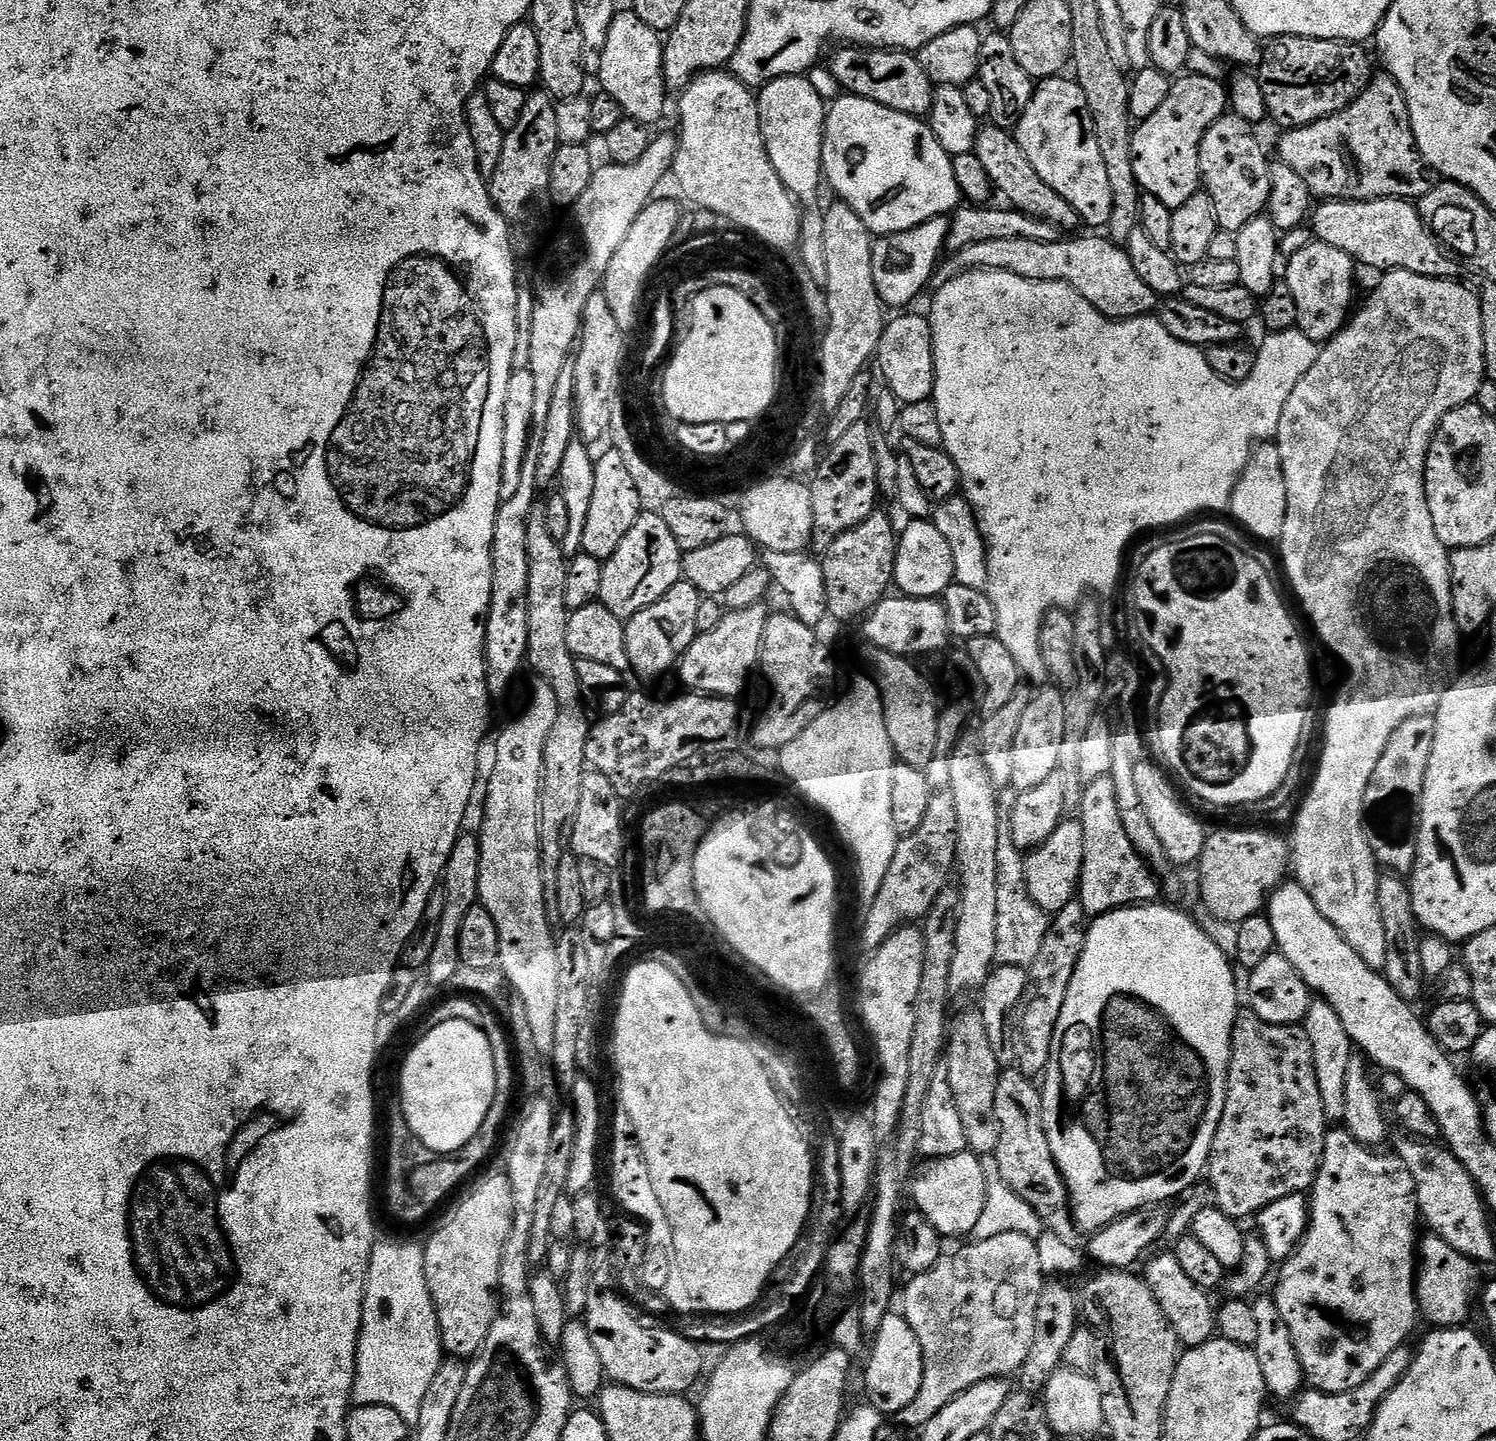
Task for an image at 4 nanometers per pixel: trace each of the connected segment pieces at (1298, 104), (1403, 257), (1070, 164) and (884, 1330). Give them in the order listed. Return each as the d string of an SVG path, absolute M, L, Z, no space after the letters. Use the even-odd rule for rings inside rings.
M1278 36L1263 45L1258 65L1258 79L1266 98L1271 123L1281 124L1281 129L1301 128L1318 122L1354 102L1358 94L1374 75L1372 60L1363 43L1350 40L1319 40L1305 36Z
M1326 200L1315 205L1310 216L1312 235L1319 243L1338 246L1357 265L1377 268L1377 273L1409 272L1423 276L1447 277L1455 270L1457 261L1447 260L1446 249L1435 236L1432 235L1424 219L1420 217L1419 207L1406 200Z
M1064 74L1047 76L1033 87L1030 106L1026 106L1026 114L1016 123L1014 135L1042 182L1054 194L1062 194L1074 206L1081 221L1092 227L1089 229L1104 230L1110 222L1113 205L1109 175L1099 150L1098 134L1094 134L1090 106L1086 106L1086 94L1082 94L1078 81L1066 77Z
M890 1314L882 1318L882 1326L874 1334L876 1340L872 1344L872 1353L868 1356L868 1365L864 1368L864 1388L868 1391L867 1403L877 1408L885 1417L895 1417L910 1402L914 1402L914 1397L918 1395L918 1390L922 1390L922 1346L918 1346L918 1338L914 1330L906 1323L903 1315Z

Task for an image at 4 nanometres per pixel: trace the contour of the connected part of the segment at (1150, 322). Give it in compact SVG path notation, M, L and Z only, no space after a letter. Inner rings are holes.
M969 270L935 289L934 295L930 315L932 353L936 363L934 403L938 410L938 422L942 426L943 449L950 454L954 466L958 466L962 496L972 507L985 542L988 559L986 591L998 614L995 635L1002 646L1010 650L1010 658L1014 658L1023 679L1025 676L1029 685L1044 686L1050 680L1040 649L1040 628L1044 624L1044 615L1053 610L1075 609L1089 594L1098 594L1094 592L1114 591L1120 580L1124 551L1139 532L1176 524L1207 508L1212 512L1219 508L1227 509L1236 479L1240 477L1253 448L1275 437L1282 410L1290 394L1294 394L1294 386L1298 386L1310 366L1314 366L1320 357L1321 345L1306 338L1306 334L1302 334L1297 327L1265 335L1260 353L1255 353L1250 374L1241 384L1234 384L1218 378L1218 374L1210 370L1207 355L1186 342L1178 342L1178 338L1171 336L1155 315L1112 320L1090 306L1090 302L1086 302L1078 290L1063 282L1027 280L1009 272Z

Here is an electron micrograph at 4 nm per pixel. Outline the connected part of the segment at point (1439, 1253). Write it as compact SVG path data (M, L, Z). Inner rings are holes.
M1428 1234L1419 1241L1418 1244L1418 1275L1416 1278L1416 1303L1418 1305L1418 1312L1421 1317L1424 1316L1426 1319L1429 1320L1430 1323L1432 1323L1432 1326L1435 1326L1436 1328L1459 1328L1461 1326L1467 1325L1469 1323L1468 1321L1468 1315L1472 1312L1472 1304L1474 1308L1474 1301L1477 1299L1478 1296L1478 1284L1476 1288L1476 1272L1478 1272L1477 1265L1473 1264L1471 1260L1468 1260L1466 1257L1464 1257L1462 1254L1458 1254L1458 1250L1454 1250L1454 1246L1449 1246L1448 1243L1442 1242L1442 1238L1438 1238L1437 1236Z

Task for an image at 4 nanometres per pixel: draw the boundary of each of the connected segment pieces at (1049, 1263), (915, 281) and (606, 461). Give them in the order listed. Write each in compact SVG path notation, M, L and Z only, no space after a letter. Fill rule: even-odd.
M995 1155L983 1157L981 1166L986 1180L986 1202L982 1214L979 1215L978 1224L971 1233L976 1240L998 1238L998 1234L1011 1232L1035 1238L1038 1246L1038 1262L1042 1265L1045 1277L1048 1278L1068 1278L1071 1272L1076 1272L1083 1266L1084 1260L1086 1264L1085 1253L1081 1249L1080 1253L1066 1237L1059 1236L1056 1232L1044 1232L1041 1236L1038 1235L1042 1218L1003 1180Z
M936 216L932 220L922 222L905 232L895 232L889 236L879 237L872 245L872 265L874 266L874 286L880 295L880 301L892 310L904 310L908 303L925 287L929 287L930 281L941 263L942 255L948 240L948 216Z
M613 450L604 451L606 452L601 456L595 457L594 495L590 498L590 514L586 514L586 526L582 530L582 551L601 562L609 560L614 550L622 546L622 538L630 534L630 526L638 522L642 511L637 487L634 486L621 455Z

